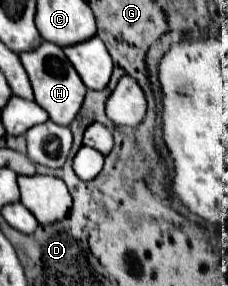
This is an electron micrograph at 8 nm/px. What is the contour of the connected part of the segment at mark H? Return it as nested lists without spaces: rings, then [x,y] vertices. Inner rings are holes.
[[[42,42],[38,48],[24,52],[20,56],[20,62],[30,78],[36,104],[40,104],[56,124],[68,126],[76,118],[76,112],[80,110],[80,106],[84,102],[86,88],[84,88],[80,76],[76,76],[76,70],[72,68],[72,64],[68,64],[68,58],[64,56],[62,48],[52,42]]]

